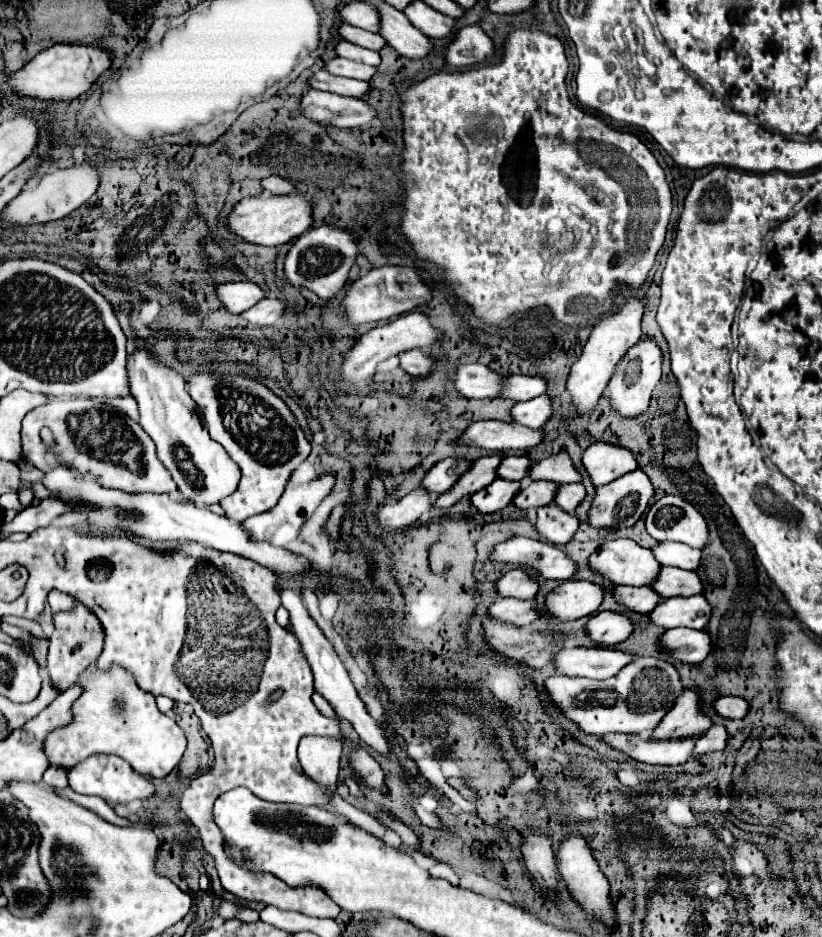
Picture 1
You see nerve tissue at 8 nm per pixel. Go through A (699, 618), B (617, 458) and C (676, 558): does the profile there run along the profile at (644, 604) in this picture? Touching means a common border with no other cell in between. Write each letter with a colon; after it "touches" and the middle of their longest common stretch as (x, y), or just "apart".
A: touches (655, 606)
B: apart
C: apart

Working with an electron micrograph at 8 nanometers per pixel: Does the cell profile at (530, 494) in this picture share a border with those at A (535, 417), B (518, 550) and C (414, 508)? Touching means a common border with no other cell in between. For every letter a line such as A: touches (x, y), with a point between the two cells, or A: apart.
A: apart
B: apart
C: apart

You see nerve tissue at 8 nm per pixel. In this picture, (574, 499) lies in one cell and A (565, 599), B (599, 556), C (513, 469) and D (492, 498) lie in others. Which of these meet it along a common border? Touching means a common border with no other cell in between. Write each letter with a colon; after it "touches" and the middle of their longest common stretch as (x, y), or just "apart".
A: apart
B: apart
C: apart
D: apart

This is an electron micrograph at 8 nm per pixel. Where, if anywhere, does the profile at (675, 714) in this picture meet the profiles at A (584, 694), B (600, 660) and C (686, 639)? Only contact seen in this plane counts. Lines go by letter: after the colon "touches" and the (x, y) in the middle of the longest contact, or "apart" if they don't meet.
A: touches (667, 710)
B: apart
C: apart

